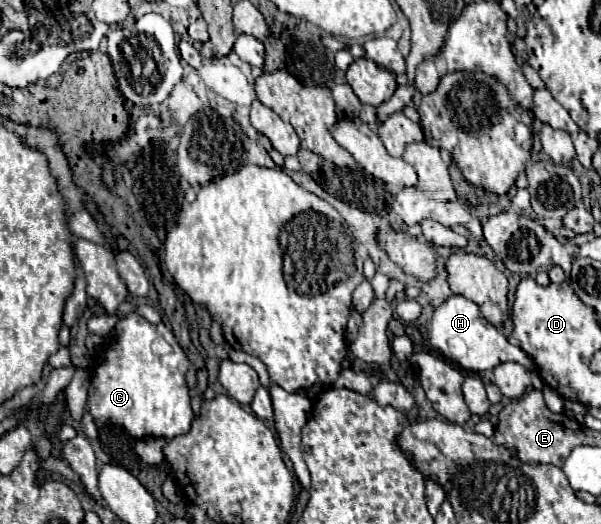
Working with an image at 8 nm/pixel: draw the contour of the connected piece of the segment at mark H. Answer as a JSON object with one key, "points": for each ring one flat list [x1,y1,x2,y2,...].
{"points":[[452,295,442,305,434,307,430,327,428,327,428,339,430,339,431,348,440,351,440,355,444,359,460,365,468,371,478,371,478,373,488,371,506,361,520,363,522,367,526,367,530,371,534,371,534,367,536,367,532,363,532,359,520,347,508,343,508,339,492,323,488,323,482,317,476,303,468,301,462,295]]}

